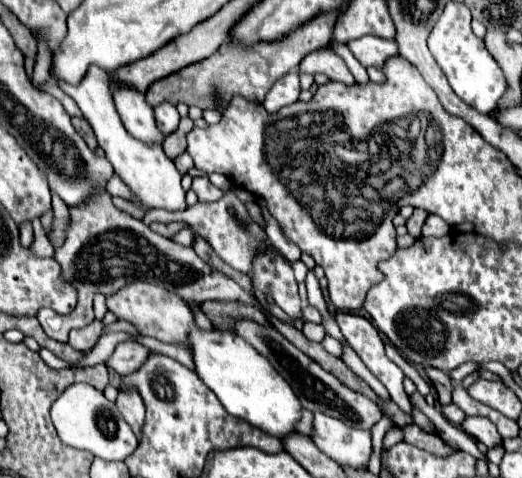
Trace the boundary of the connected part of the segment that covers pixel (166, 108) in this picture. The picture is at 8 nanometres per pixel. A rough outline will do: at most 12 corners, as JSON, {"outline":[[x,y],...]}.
{"outline":[[170,102],[154,106],[156,126],[162,134],[174,132],[180,120]]}

